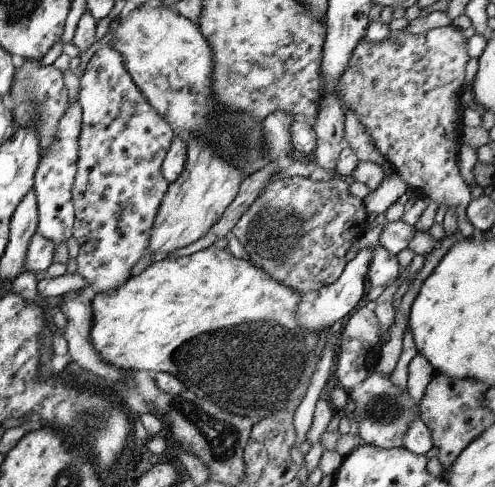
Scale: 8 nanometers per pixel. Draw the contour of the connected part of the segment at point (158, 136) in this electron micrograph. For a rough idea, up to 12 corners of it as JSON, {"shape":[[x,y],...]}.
{"shape":[[112,45],[79,85],[77,272],[146,254],[173,139]]}

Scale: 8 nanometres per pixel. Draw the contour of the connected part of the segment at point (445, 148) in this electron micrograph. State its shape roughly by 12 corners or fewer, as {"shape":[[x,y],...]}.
{"shape":[[454,25],[356,45],[336,88],[412,190],[457,208],[461,90]]}

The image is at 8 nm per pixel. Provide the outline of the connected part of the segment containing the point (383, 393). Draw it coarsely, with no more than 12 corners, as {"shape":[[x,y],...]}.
{"shape":[[372,372],[349,392],[366,444],[403,446],[419,405]]}

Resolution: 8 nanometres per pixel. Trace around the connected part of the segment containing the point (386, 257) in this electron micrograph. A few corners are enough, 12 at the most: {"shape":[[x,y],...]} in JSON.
{"shape":[[380,245],[367,273],[375,295],[397,282],[398,258]]}

